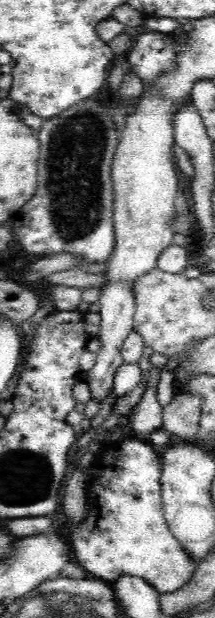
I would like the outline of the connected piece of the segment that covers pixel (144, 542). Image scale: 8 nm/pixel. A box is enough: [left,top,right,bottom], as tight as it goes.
[64,436,199,593]

